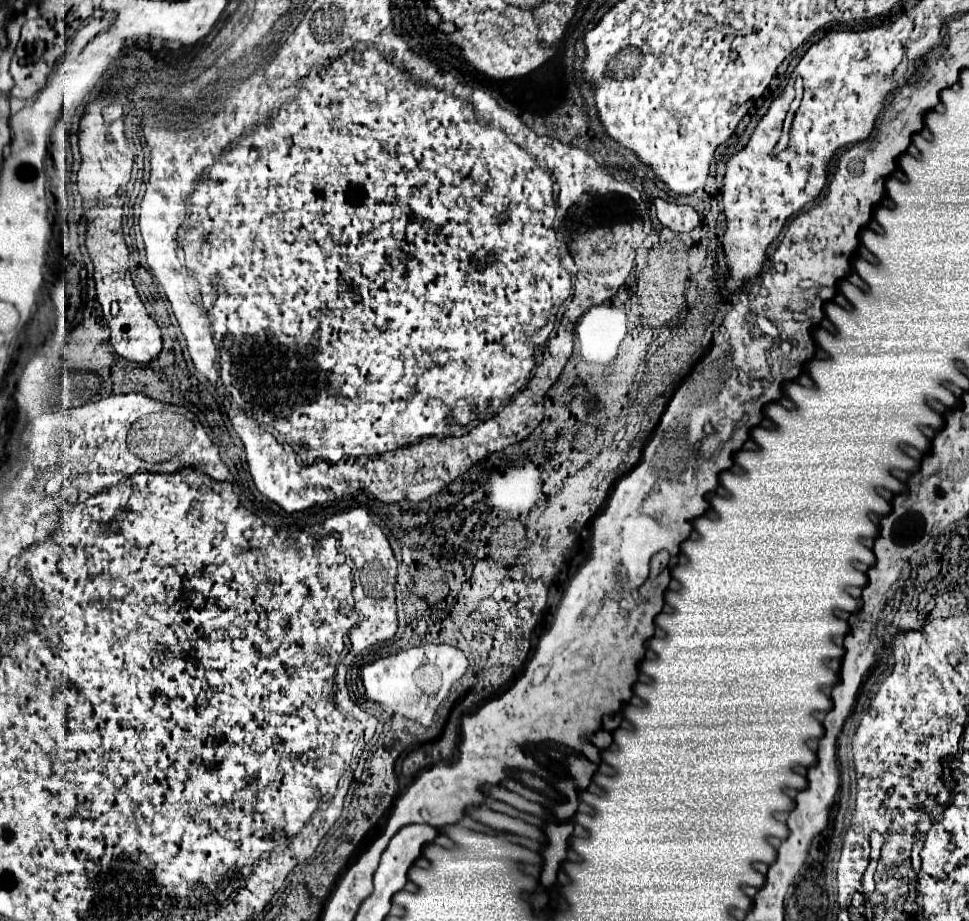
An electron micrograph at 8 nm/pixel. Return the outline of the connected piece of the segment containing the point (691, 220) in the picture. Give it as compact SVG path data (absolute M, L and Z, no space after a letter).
M655 199L655 207L661 225L675 233L691 233L699 225L699 215L689 205L673 205L663 199Z

